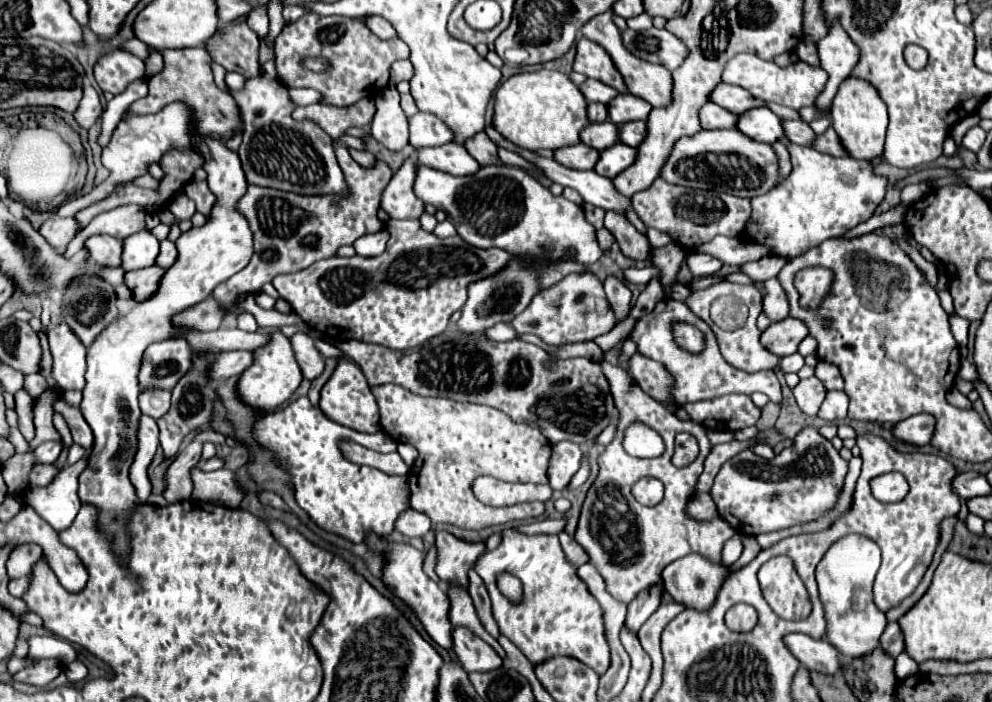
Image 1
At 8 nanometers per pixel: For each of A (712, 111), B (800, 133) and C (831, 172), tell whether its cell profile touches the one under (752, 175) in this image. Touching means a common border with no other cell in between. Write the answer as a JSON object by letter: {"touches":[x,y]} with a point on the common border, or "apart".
{"A":{"touches":[711,129]},"B":"apart","C":{"touches":[764,193]}}

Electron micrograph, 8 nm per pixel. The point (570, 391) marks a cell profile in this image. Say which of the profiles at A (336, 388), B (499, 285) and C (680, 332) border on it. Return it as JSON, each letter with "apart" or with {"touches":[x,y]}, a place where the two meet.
{"A":{"touches":[359,367]},"B":{"touches":[466,332]},"C":"apart"}

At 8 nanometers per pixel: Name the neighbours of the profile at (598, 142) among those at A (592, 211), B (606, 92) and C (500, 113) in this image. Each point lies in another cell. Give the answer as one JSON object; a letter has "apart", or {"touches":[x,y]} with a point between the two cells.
{"A":"apart","B":"apart","C":{"touches":[580,133]}}

